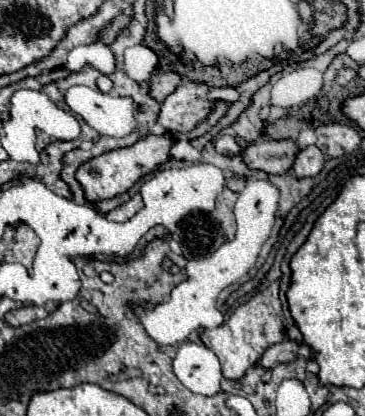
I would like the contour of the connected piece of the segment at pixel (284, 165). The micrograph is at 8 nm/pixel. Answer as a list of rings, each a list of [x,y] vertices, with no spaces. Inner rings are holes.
[[[261,138],[259,142],[245,146],[245,162],[249,168],[263,170],[267,174],[285,174],[291,170],[299,150],[303,150],[303,146],[295,140]]]

